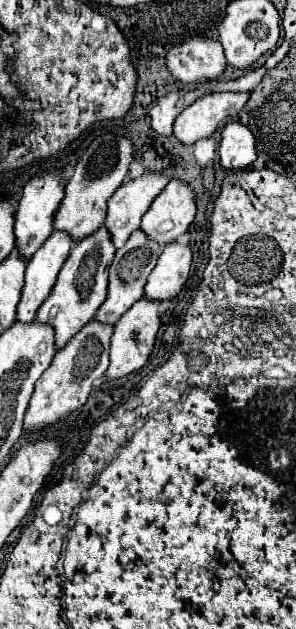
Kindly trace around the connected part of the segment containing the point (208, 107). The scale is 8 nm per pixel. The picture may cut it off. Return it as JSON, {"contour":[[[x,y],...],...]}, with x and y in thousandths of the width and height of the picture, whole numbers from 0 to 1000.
{"contour":[[[787,146],[686,153],[598,184],[584,194],[584,216],[618,232],[645,232],[679,219],[706,219],[760,191],[801,184],[834,159],[841,149]]]}

